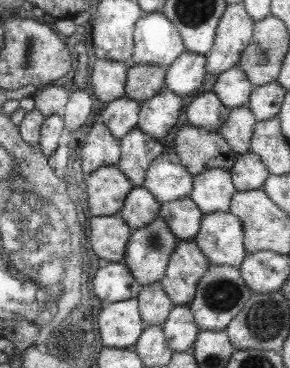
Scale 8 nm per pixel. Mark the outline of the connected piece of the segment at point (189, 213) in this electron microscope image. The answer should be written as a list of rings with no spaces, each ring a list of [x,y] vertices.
[[[191,197],[161,204],[160,214],[181,240],[193,240],[200,233],[204,213]]]

